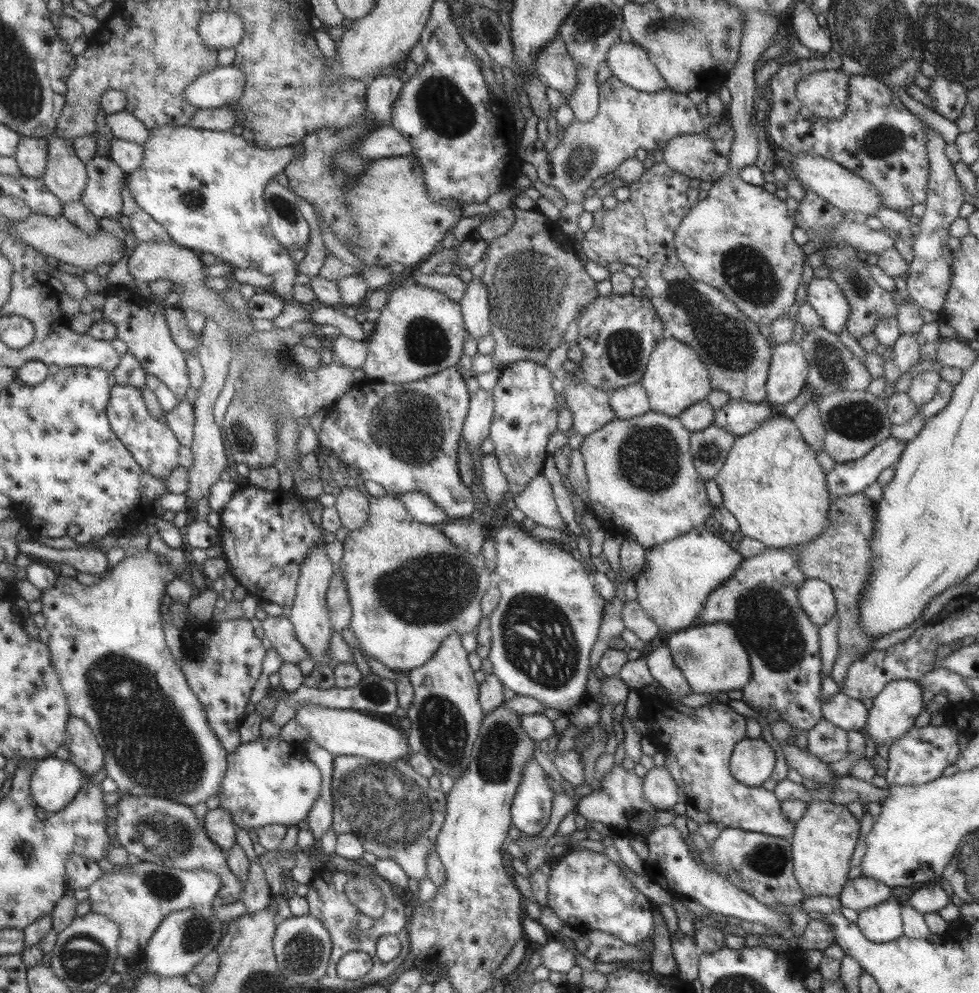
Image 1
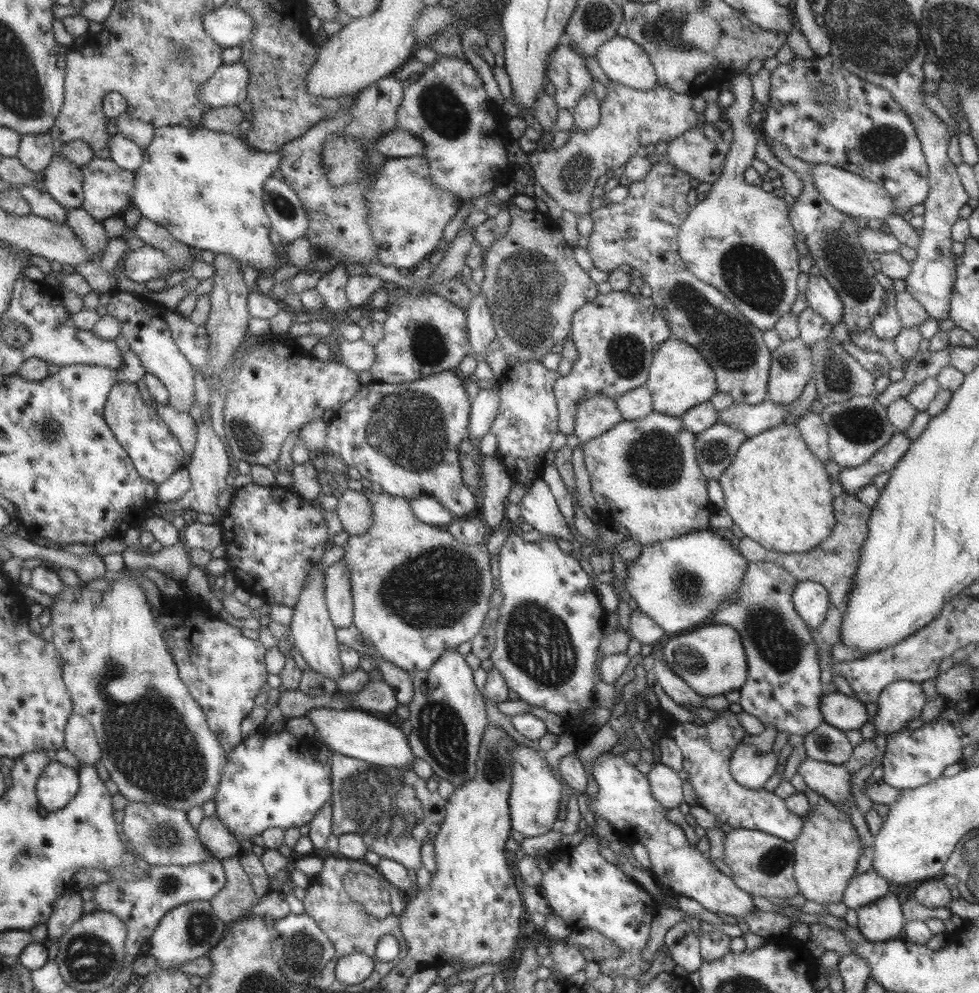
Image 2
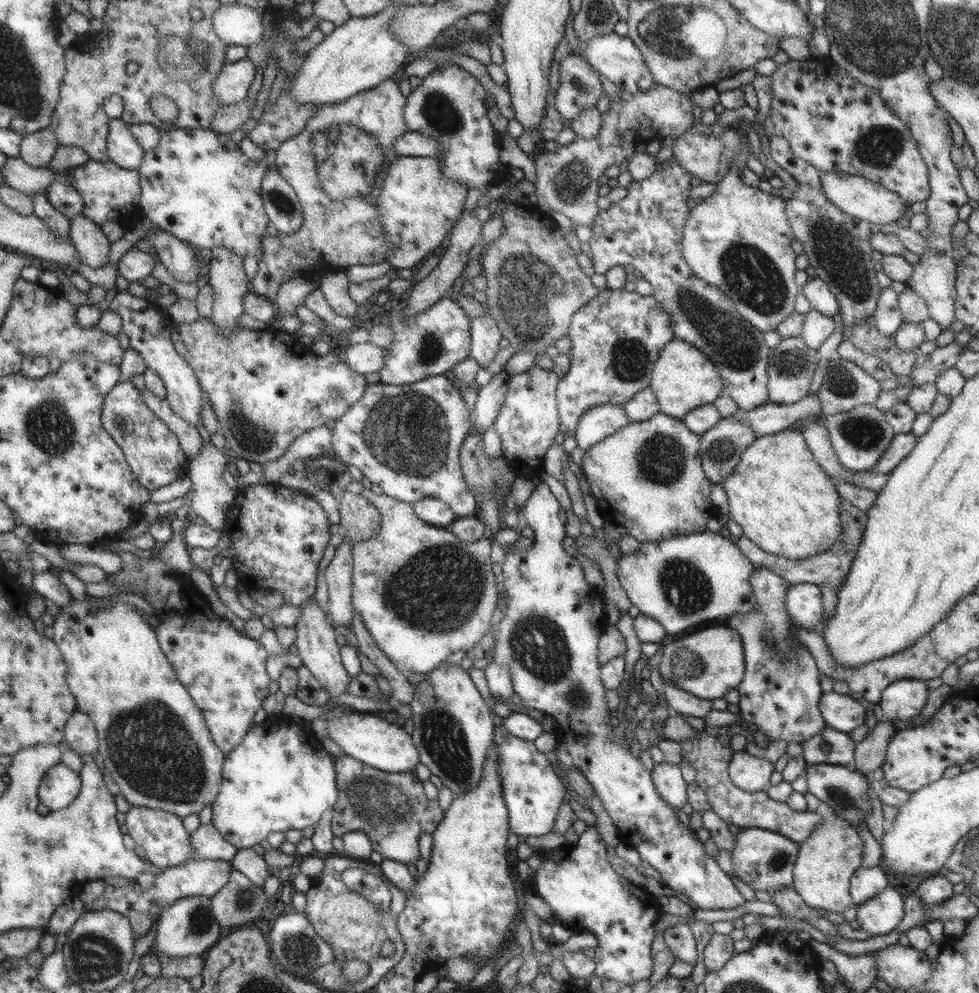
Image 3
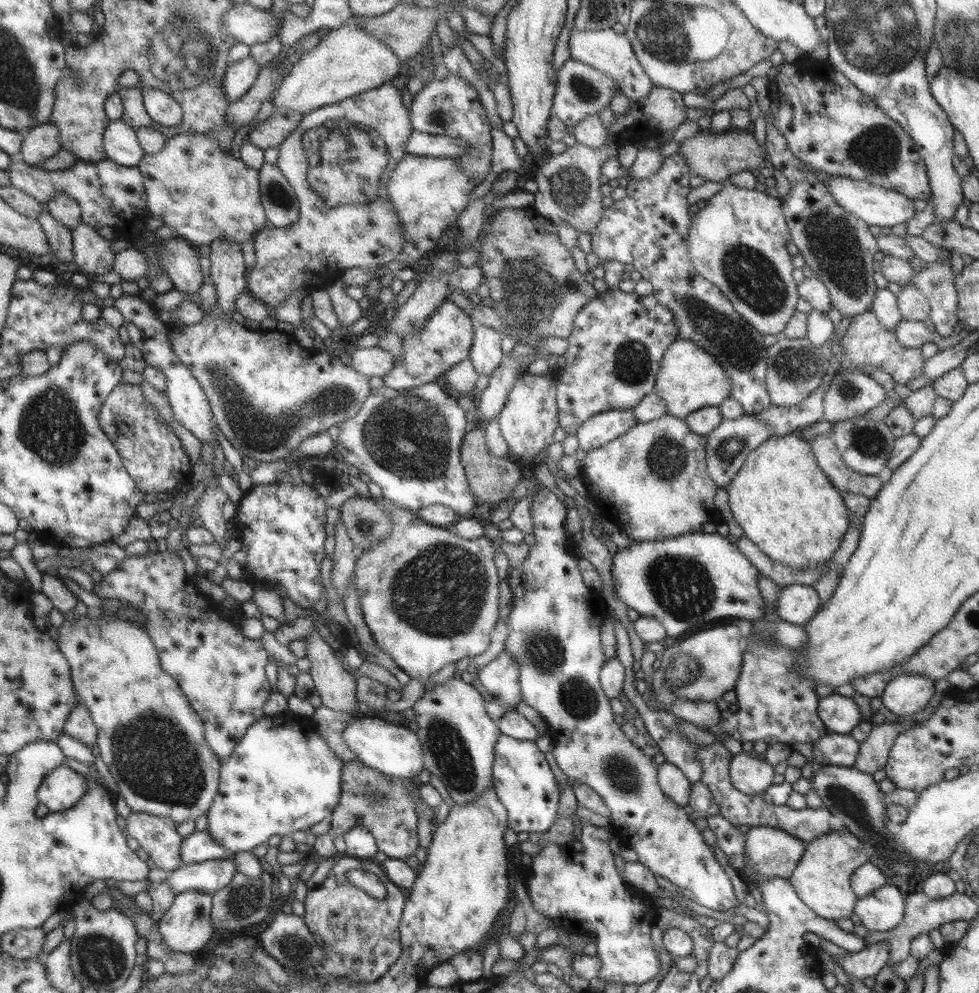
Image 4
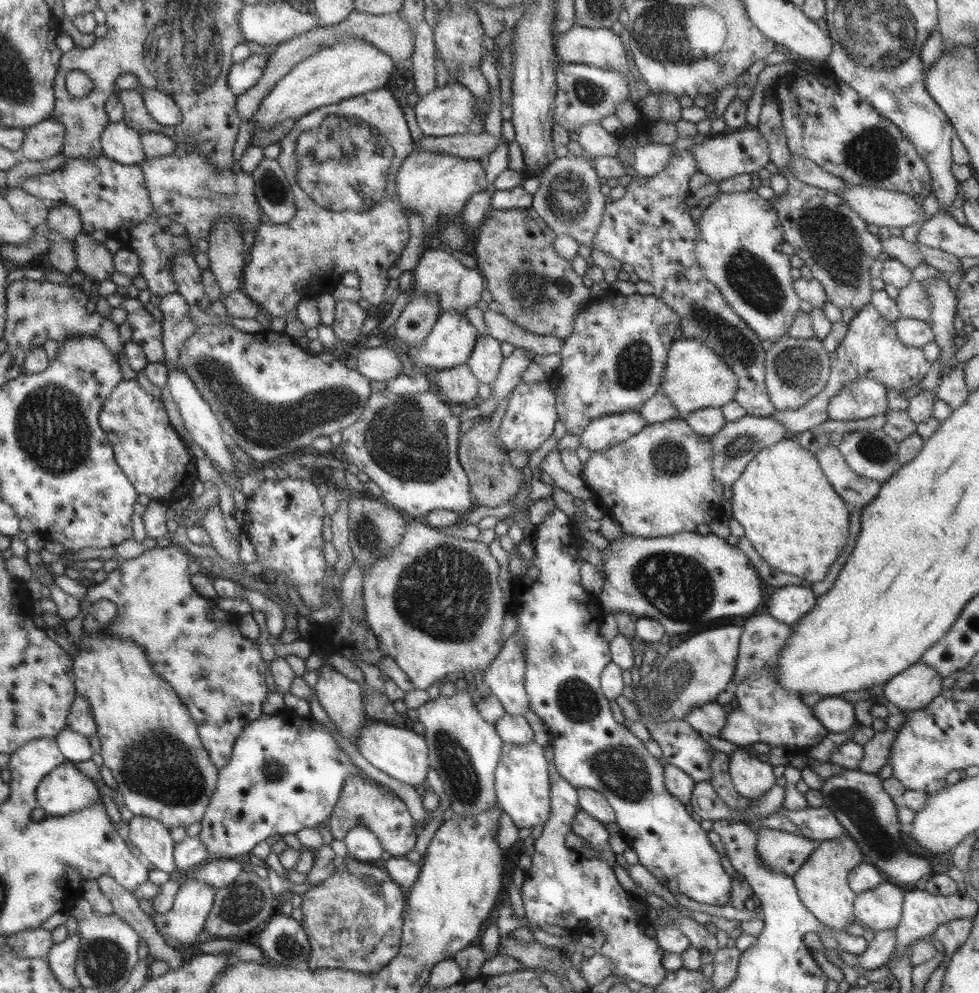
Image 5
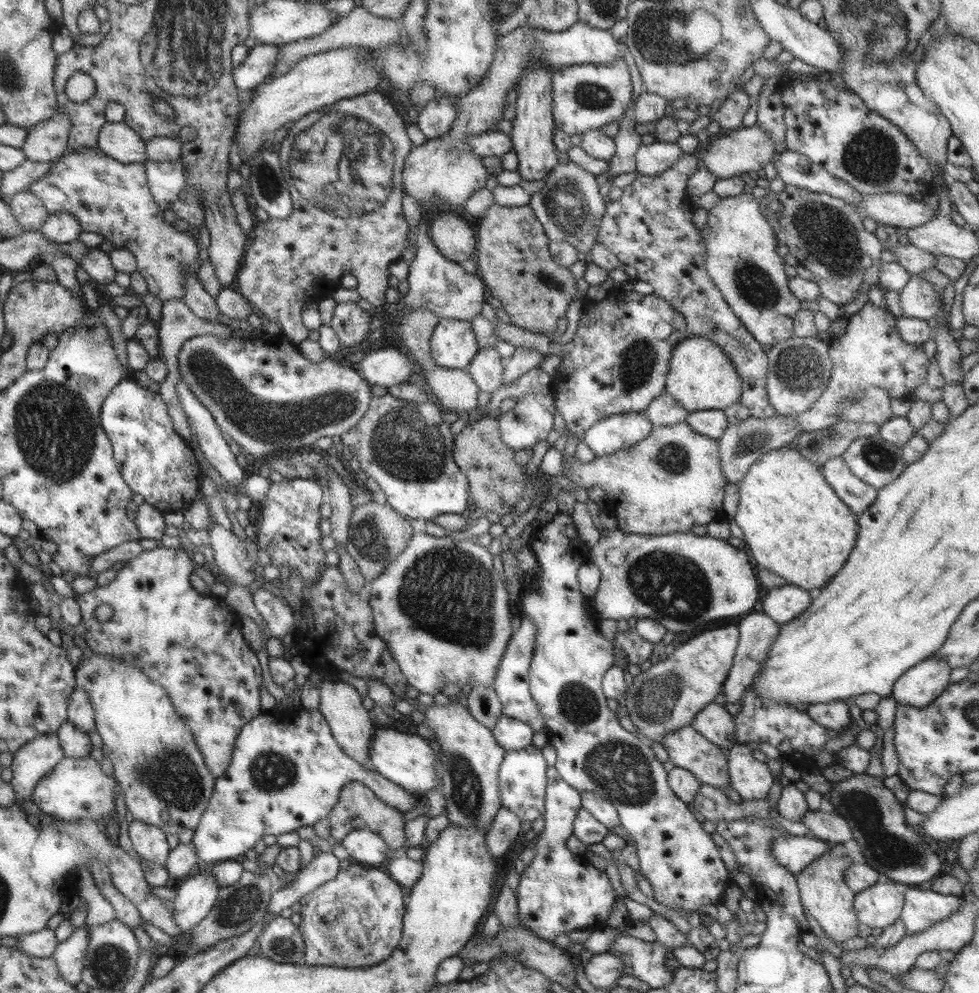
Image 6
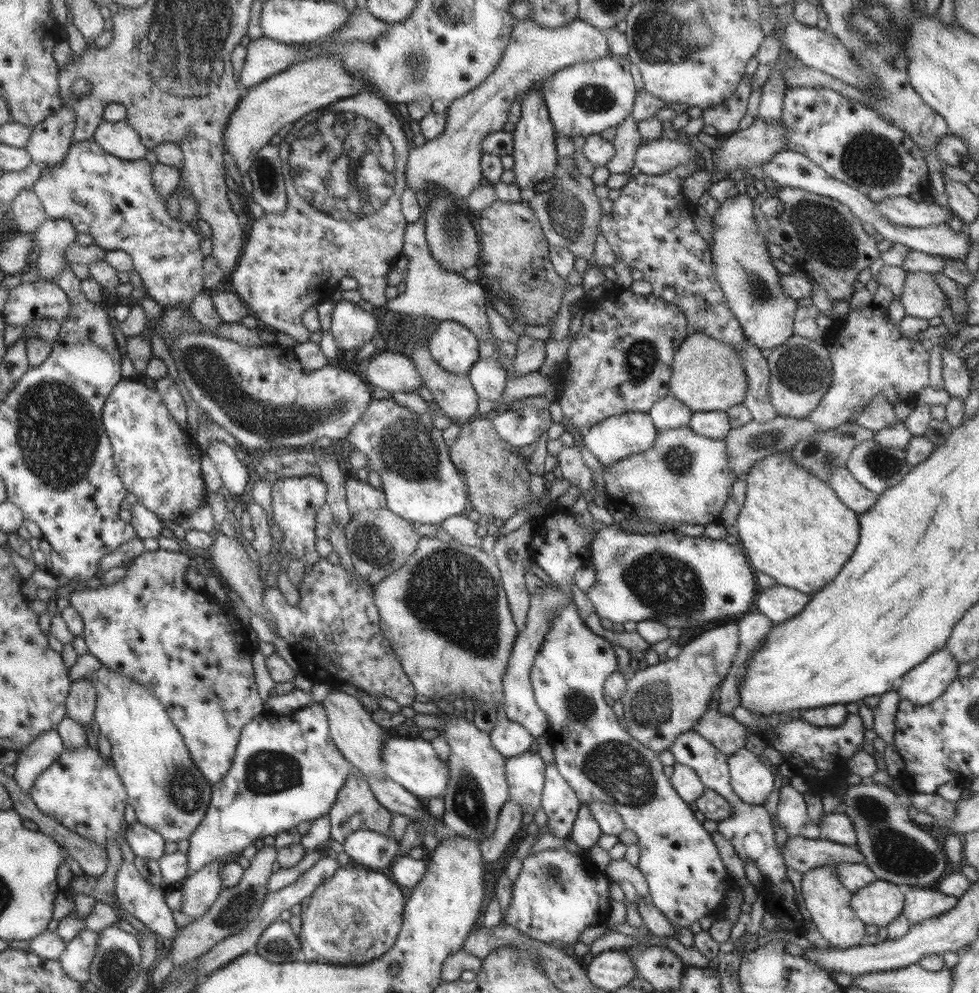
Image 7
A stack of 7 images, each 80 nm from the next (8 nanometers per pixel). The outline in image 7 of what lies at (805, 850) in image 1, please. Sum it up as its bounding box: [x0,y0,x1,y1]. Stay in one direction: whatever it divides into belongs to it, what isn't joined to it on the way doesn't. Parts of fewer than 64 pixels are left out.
[800,861,865,949]

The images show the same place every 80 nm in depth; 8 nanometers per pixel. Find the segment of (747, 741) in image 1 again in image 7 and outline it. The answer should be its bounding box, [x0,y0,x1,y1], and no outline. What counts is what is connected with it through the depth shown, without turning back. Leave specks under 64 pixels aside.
[727,748,773,805]

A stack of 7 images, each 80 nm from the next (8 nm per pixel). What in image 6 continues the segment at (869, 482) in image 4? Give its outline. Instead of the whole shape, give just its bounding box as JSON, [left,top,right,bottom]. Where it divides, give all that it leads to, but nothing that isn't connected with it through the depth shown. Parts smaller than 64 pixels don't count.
[820,456,877,516]

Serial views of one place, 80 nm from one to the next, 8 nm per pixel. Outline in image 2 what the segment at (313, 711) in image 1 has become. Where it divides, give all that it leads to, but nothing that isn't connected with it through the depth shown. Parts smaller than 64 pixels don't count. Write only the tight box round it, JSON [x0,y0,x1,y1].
[307,708,414,767]

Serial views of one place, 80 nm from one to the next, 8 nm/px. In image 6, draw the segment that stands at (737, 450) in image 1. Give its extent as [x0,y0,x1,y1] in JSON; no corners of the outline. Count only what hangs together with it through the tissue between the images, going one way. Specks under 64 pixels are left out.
[733,446,857,594]

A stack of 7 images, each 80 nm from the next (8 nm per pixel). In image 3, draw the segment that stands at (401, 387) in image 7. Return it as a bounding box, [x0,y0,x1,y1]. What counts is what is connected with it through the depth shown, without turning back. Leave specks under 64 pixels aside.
[345,343,384,373]

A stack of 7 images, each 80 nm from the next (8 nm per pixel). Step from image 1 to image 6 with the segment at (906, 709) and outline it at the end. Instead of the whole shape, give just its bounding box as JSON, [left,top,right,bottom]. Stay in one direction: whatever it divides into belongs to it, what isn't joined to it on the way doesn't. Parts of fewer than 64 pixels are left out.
[891,657,951,707]

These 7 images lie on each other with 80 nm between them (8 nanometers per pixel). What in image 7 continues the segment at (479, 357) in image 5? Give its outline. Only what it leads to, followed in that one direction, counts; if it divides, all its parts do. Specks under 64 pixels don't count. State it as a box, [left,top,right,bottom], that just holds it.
[466,352,508,406]

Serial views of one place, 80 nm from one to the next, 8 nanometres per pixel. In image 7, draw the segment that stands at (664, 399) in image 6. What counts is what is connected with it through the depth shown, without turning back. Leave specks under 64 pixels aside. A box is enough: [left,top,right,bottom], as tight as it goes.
[648,394,692,431]

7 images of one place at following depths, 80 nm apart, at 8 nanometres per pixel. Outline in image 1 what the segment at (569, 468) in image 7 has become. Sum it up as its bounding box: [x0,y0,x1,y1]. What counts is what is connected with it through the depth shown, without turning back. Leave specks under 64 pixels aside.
[578,410,713,549]

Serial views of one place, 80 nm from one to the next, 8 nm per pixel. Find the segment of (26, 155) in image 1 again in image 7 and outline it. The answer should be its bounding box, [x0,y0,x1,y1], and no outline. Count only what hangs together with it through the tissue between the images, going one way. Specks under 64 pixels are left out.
[24,108,75,166]

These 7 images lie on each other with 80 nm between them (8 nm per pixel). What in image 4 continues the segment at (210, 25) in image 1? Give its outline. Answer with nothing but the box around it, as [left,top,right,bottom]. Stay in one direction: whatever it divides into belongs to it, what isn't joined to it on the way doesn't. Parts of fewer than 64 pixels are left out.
[221,3,281,46]

